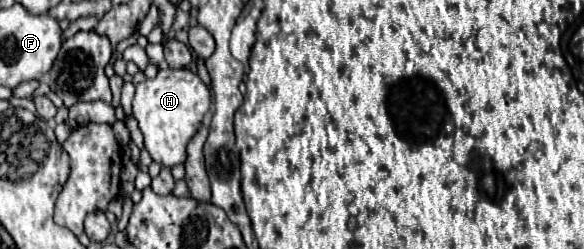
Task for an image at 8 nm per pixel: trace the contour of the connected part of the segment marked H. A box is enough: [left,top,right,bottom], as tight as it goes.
[133,69,211,167]

